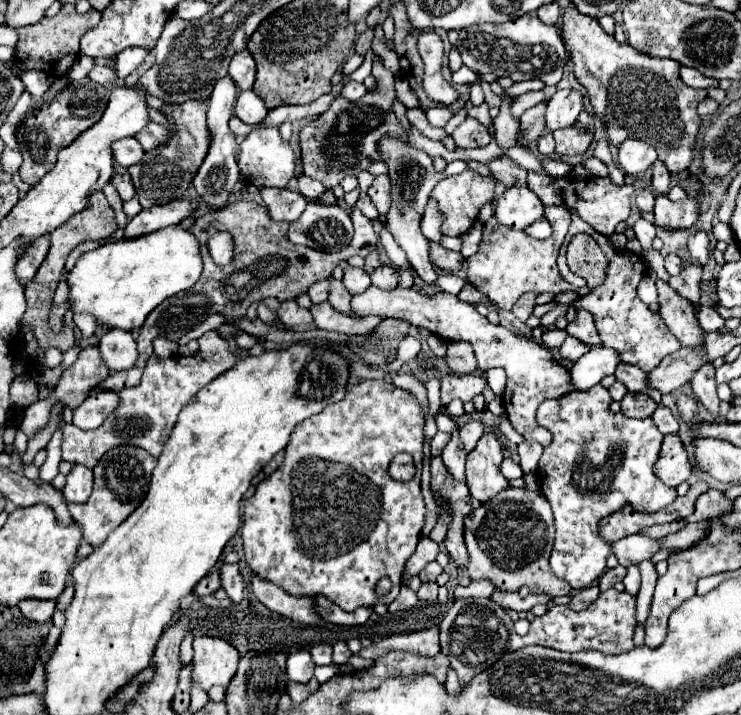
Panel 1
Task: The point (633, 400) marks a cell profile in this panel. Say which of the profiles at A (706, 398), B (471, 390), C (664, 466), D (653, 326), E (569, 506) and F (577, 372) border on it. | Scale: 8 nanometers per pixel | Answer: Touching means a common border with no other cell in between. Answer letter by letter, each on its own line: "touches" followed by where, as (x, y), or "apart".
A: apart
B: apart
C: apart
D: apart
E: touches (634, 417)
F: apart

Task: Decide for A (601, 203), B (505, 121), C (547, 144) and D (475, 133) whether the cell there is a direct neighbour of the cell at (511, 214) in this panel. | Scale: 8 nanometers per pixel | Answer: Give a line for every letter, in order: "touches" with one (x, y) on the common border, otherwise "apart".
A: touches (536, 195)
B: apart
C: apart
D: apart

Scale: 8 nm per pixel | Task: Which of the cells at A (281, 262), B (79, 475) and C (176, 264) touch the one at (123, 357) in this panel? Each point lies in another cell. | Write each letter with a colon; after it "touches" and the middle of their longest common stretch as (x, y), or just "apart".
A: touches (135, 362)
B: apart
C: touches (119, 329)

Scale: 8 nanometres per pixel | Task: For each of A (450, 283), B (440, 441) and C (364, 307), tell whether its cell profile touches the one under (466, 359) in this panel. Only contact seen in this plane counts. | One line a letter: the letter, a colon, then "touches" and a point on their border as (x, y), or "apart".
A: apart
B: apart
C: touches (472, 348)

